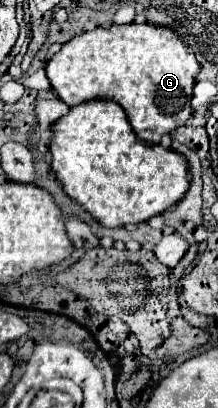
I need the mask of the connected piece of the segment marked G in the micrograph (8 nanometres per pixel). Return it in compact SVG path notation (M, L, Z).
M150 23L86 31L64 43L46 65L52 89L68 107L88 99L116 101L126 111L136 137L154 145L160 143L164 133L186 125L190 119L190 99L198 71L200 65L192 49L172 29Z

